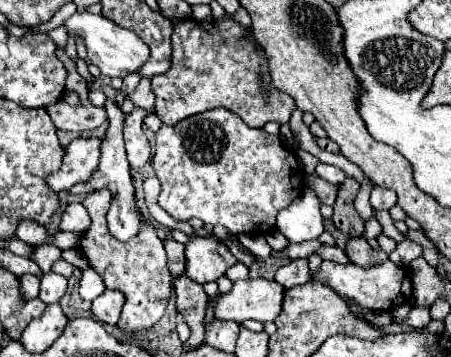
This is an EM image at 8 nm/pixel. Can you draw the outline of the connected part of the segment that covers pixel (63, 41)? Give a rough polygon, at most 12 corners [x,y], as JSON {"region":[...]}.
{"region":[[64,25],[49,36],[59,48],[66,48],[68,34]]}

